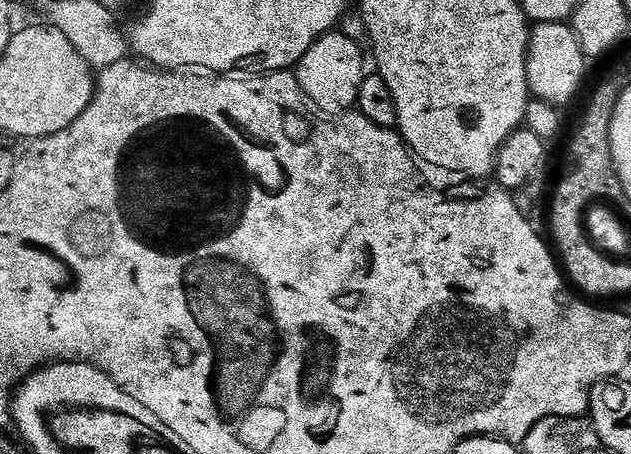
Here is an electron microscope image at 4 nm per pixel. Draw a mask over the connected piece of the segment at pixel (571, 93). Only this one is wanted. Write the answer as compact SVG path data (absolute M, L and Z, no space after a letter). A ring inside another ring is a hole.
M536 23L530 29L527 41L527 86L534 99L556 106L569 103L583 84L587 64L588 57L583 55L577 34L571 29L570 23Z

